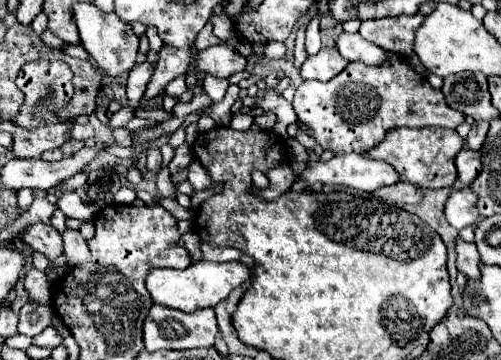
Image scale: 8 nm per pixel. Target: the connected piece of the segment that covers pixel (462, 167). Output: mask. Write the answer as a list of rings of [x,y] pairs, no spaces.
[[[463,148],[459,154],[457,154],[457,172],[459,172],[459,180],[469,186],[471,180],[475,180],[475,176],[481,172],[481,152],[477,150],[471,150],[471,148]]]

